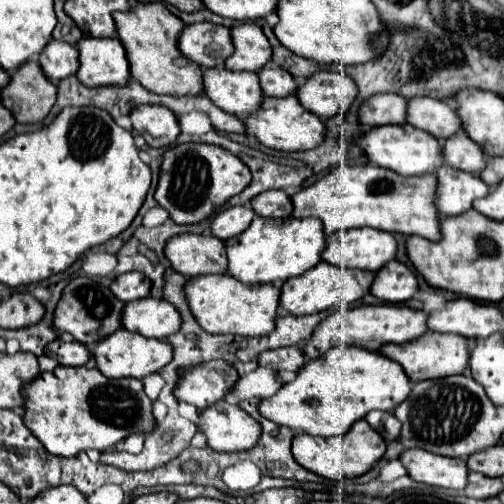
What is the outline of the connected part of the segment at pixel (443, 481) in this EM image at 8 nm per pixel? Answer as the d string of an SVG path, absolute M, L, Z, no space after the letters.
M406 449L398 459L414 481L446 489L464 489L468 483L468 467L460 457L456 459L422 449Z

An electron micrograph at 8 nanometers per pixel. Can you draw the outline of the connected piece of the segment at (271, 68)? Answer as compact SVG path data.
M264 65L264 69L258 71L260 77L260 89L264 89L264 95L268 97L288 97L296 91L296 81L288 71L276 65Z

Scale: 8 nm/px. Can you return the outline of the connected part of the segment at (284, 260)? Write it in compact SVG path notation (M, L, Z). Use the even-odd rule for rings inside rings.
M256 215L252 219L252 225L244 233L240 233L240 235L224 241L224 243L226 243L228 275L230 277L236 277L238 281L244 281L244 283L272 283L272 285L284 283L290 277L298 277L304 271L308 271L314 265L318 265L322 261L320 253L322 253L322 249L326 245L324 243L324 233L322 233L322 223L316 217L272 219L272 217L260 217L260 215Z

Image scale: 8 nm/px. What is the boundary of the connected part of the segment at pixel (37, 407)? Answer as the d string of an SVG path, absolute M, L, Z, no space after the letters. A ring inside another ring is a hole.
M56 367L24 385L24 425L52 455L74 457L80 451L108 451L132 433L154 429L152 401L138 379L108 379L96 367Z

